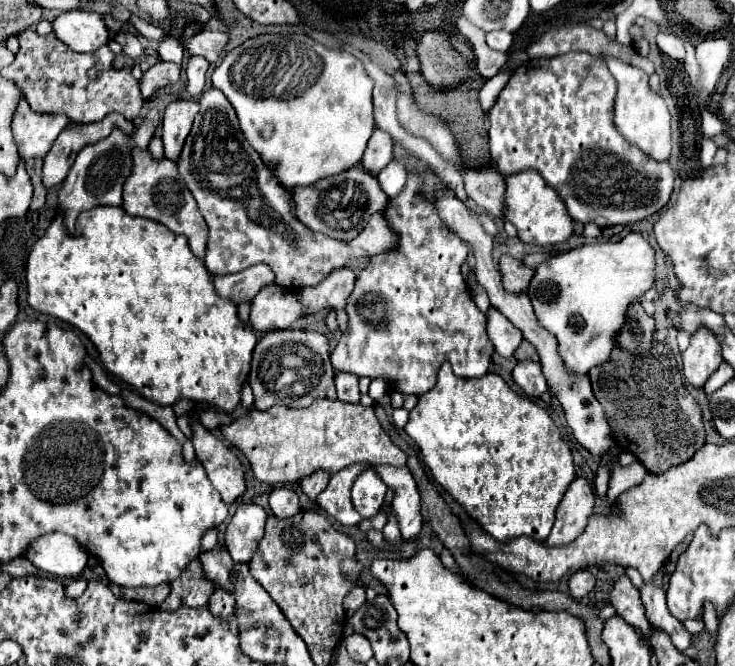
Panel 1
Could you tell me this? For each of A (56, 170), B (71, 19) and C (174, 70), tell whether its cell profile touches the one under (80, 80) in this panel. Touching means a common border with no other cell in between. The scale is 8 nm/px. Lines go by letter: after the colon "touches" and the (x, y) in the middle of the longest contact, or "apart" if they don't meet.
A: touches (103, 118)
B: touches (72, 49)
C: touches (141, 93)

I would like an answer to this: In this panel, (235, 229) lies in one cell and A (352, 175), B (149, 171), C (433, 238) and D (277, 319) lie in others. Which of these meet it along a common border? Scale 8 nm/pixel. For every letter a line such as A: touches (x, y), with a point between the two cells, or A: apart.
A: touches (321, 232)
B: touches (197, 207)
C: touches (394, 232)
D: touches (286, 288)

